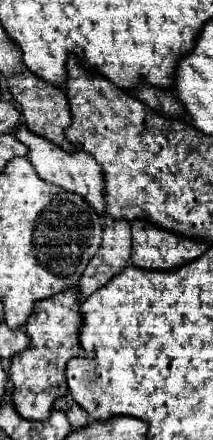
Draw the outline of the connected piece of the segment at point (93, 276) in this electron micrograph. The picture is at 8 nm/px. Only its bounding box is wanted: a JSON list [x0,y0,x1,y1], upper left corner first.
[76,217,130,299]

